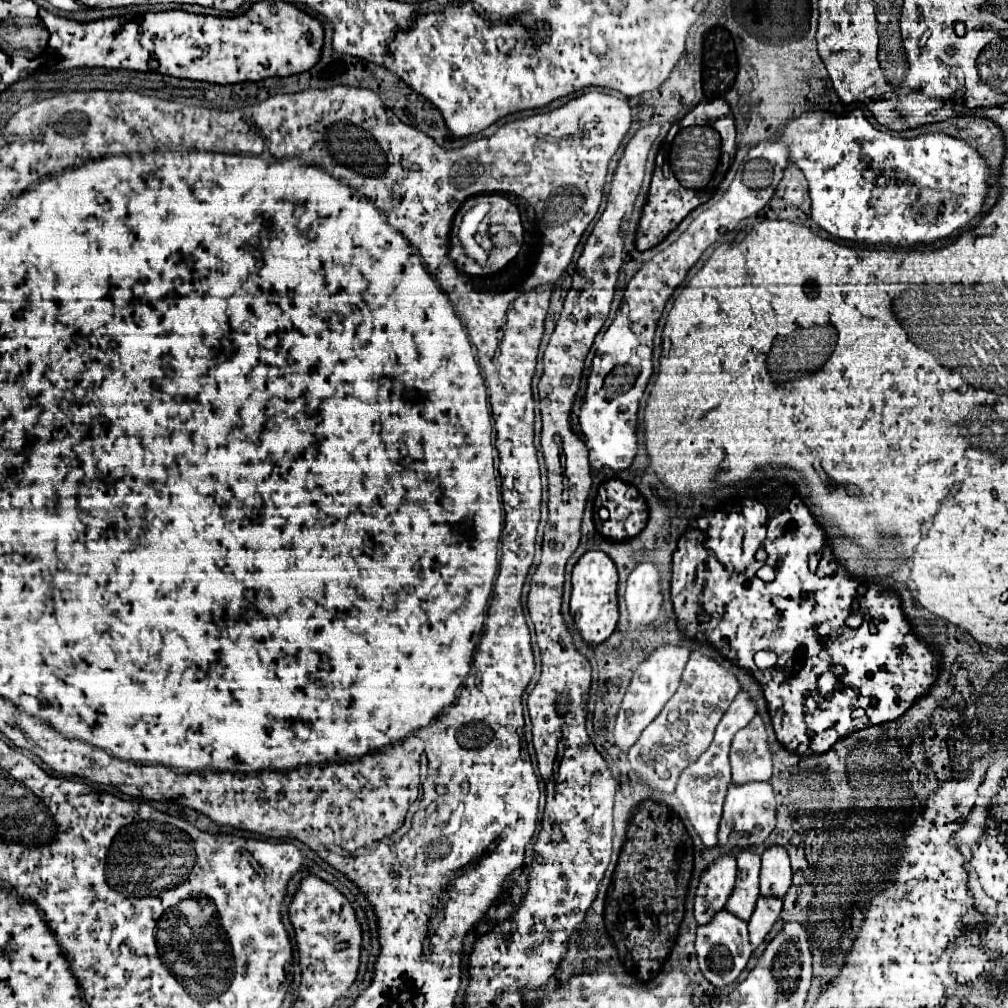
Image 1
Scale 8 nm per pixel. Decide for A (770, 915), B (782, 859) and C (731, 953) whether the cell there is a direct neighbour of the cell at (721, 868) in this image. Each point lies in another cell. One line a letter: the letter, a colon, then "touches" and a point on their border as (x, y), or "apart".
A: apart
B: apart
C: touches (712, 918)

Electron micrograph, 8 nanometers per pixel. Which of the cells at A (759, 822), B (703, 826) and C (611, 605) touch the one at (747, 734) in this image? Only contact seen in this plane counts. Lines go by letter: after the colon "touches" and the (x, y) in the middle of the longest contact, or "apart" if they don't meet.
A: touches (750, 781)
B: touches (732, 741)
C: apart

